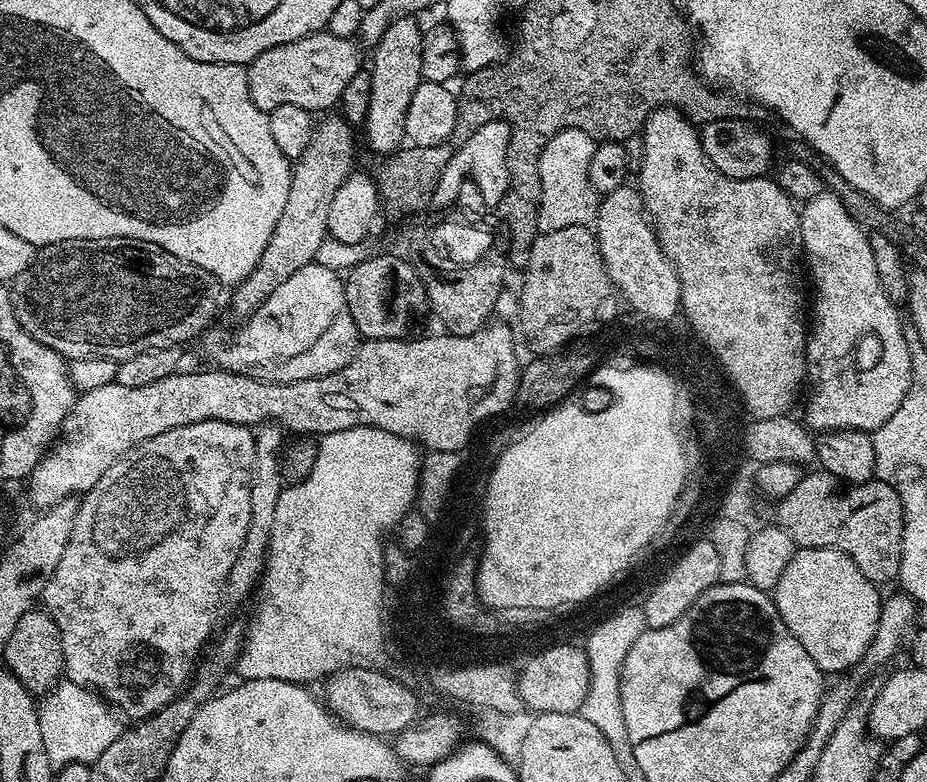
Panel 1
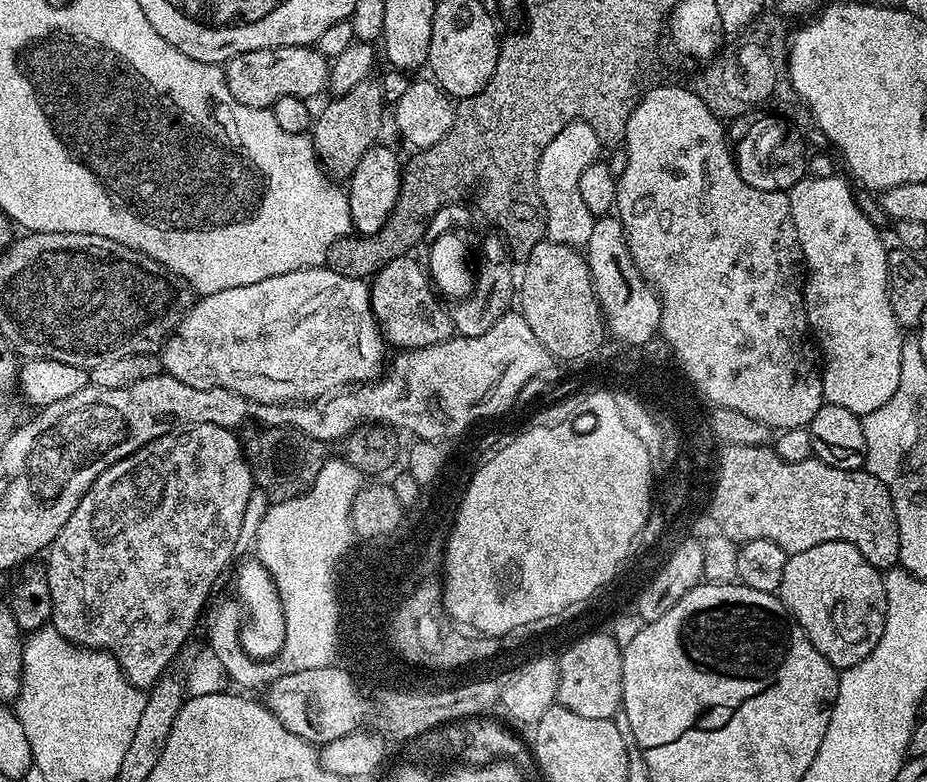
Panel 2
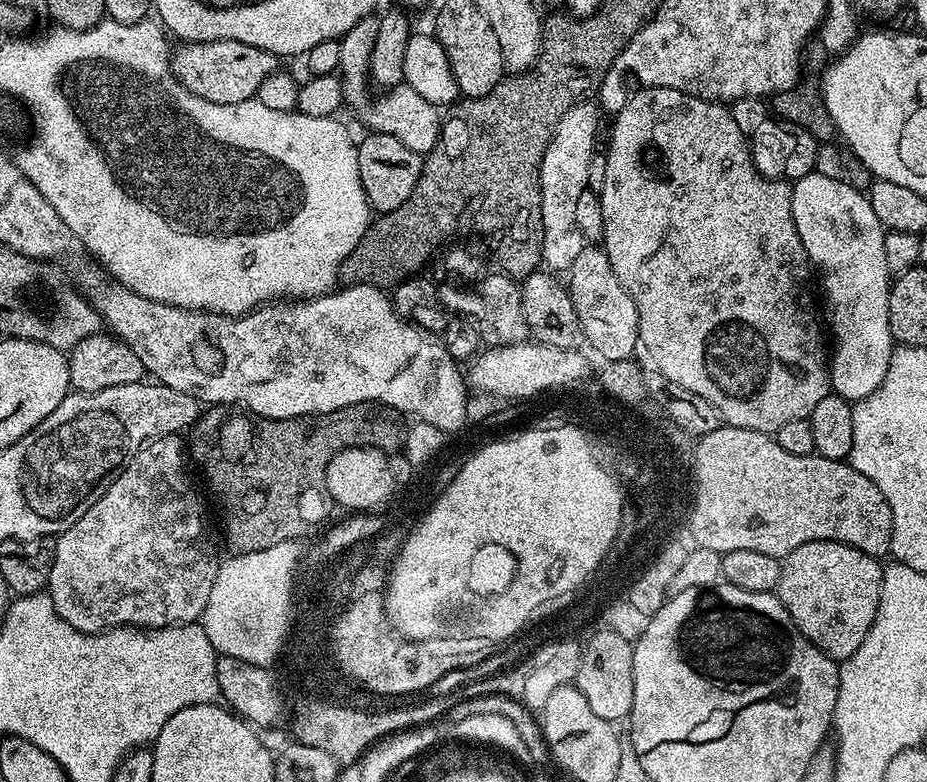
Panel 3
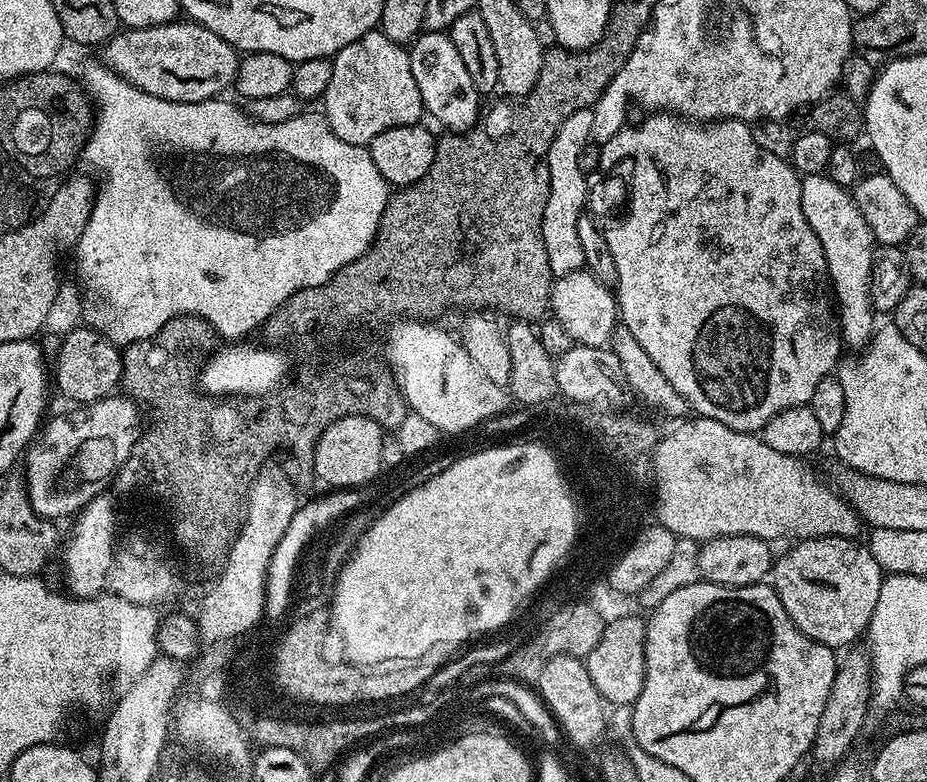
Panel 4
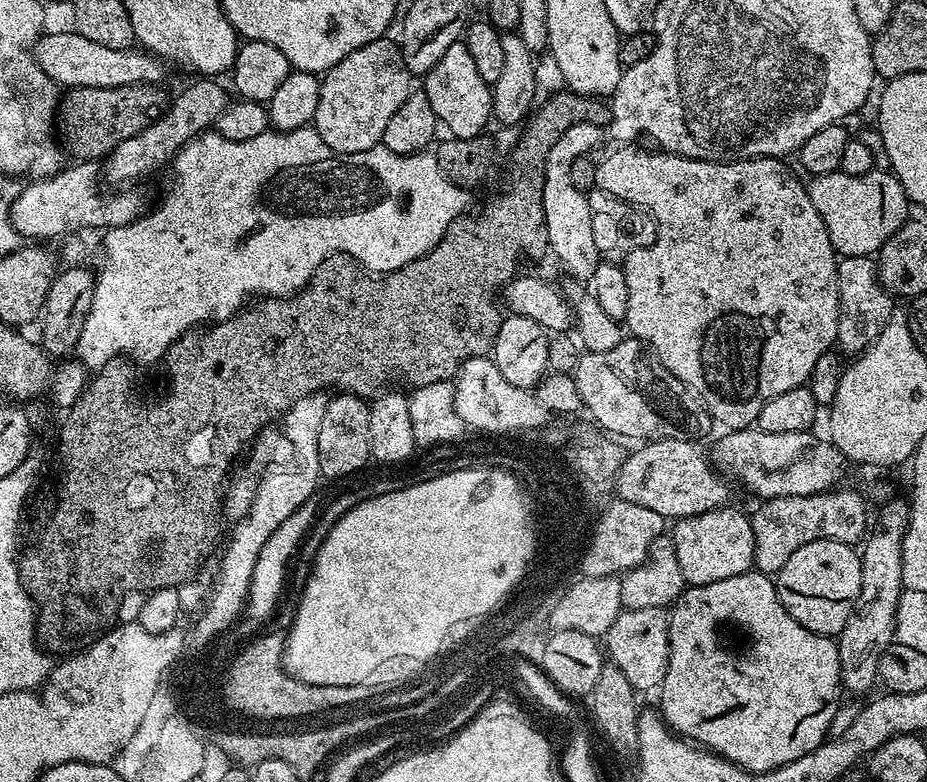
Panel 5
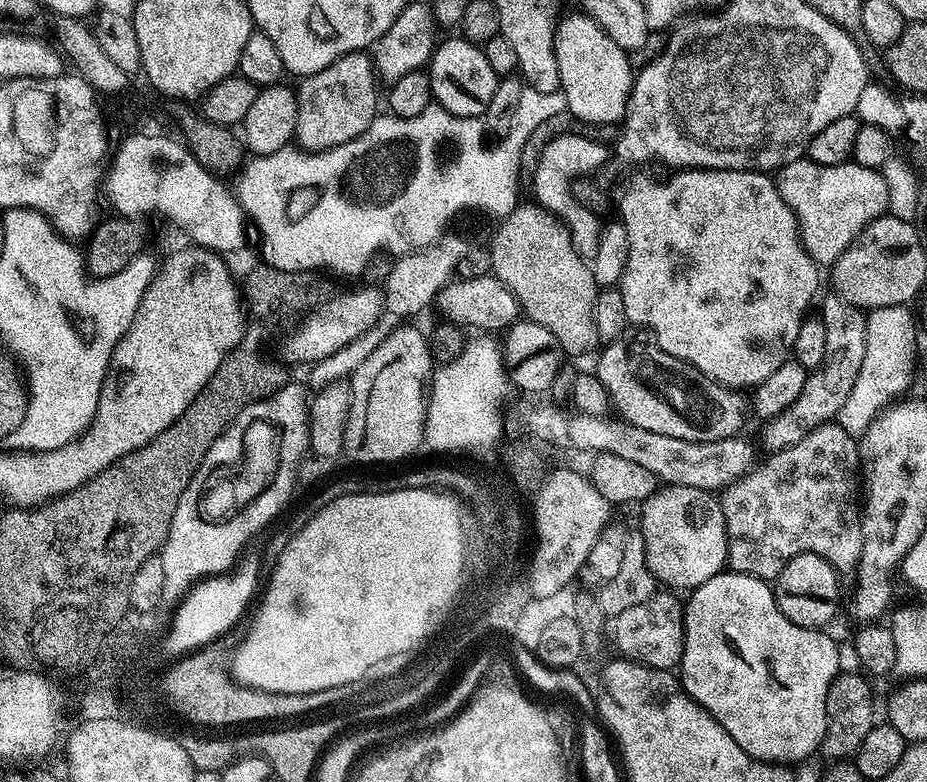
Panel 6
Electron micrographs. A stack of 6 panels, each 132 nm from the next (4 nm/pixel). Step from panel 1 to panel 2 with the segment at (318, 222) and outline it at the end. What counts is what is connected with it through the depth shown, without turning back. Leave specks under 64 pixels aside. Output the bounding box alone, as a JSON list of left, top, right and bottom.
[310,78,386,182]

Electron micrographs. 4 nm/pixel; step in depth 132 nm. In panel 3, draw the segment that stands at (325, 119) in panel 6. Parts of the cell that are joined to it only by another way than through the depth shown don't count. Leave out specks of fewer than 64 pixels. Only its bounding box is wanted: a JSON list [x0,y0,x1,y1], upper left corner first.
[339,14,442,154]

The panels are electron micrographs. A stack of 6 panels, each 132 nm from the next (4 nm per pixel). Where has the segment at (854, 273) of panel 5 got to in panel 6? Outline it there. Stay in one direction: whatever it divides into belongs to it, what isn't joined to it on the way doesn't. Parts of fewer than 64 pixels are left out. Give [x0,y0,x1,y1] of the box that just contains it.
[763,294,868,452]

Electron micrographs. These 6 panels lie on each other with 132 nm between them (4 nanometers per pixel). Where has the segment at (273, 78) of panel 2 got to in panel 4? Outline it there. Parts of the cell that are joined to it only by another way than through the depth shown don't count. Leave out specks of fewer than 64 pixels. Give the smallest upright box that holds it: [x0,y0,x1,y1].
[103,23,240,104]

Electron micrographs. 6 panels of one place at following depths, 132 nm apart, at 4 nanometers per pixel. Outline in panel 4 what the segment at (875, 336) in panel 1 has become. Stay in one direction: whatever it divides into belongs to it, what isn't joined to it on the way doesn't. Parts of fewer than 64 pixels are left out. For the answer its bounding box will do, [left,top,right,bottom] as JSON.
[800,174,878,350]

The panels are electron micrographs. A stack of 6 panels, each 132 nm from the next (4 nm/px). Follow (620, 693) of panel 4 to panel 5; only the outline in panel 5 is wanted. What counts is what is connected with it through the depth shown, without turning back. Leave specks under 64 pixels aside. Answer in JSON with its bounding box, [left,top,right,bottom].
[606,608,670,690]

